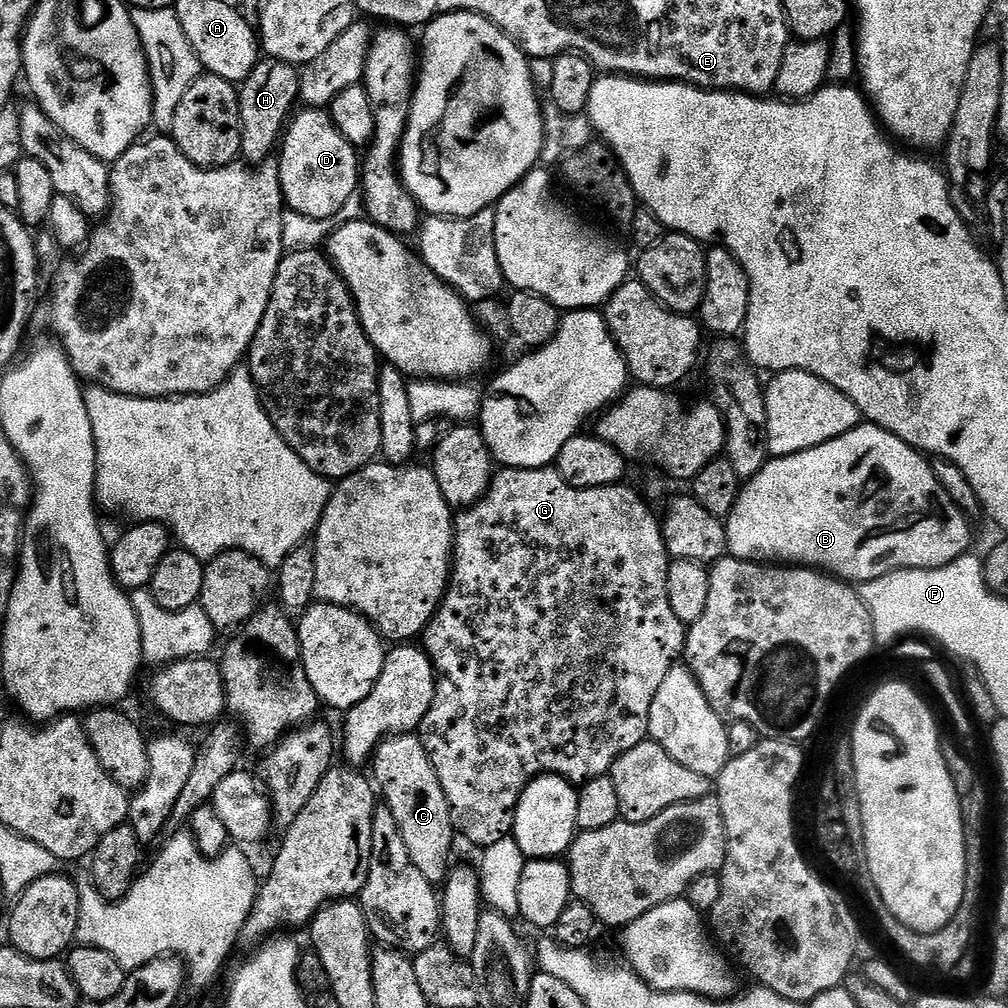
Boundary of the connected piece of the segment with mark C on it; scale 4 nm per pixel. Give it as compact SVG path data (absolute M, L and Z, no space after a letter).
M416 734L389 736L376 747L376 755L370 761L371 768L383 803L398 821L398 830L402 830L402 842L406 842L414 866L418 866L426 882L443 885L448 879L448 859L452 856L452 843L458 840L458 833L452 824L442 782L438 782L438 774L434 774L434 766L426 754L426 746L422 746Z

